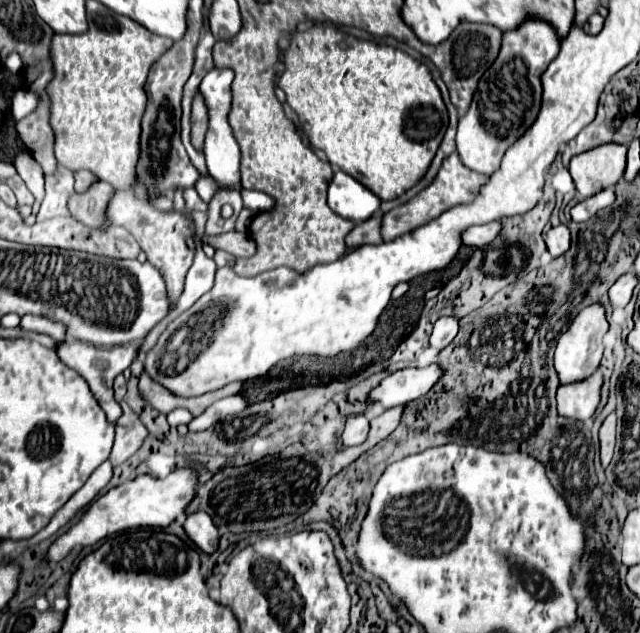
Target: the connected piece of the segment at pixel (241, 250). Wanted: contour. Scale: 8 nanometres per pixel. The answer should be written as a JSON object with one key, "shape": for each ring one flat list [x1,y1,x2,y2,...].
{"shape":[[232,230,230,234,202,236,200,242,202,242,202,244,210,244,210,246,214,246,214,248,218,248,218,250,224,250,224,252,236,256,236,258,240,258,240,256,244,256,244,258,246,258,246,256,252,256,254,250,256,250,254,240,252,240,248,234,238,232,238,230]]}

